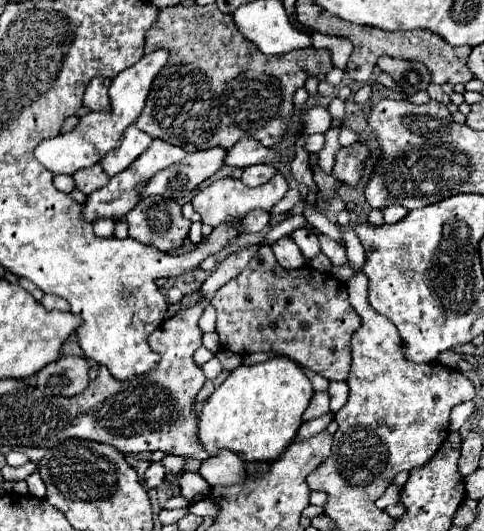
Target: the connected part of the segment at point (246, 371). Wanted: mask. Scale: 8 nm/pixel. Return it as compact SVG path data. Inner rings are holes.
M274 357L250 367L240 365L204 403L200 411L200 441L210 455L228 449L242 461L276 461L294 441L312 395L312 383L302 367L288 357Z

